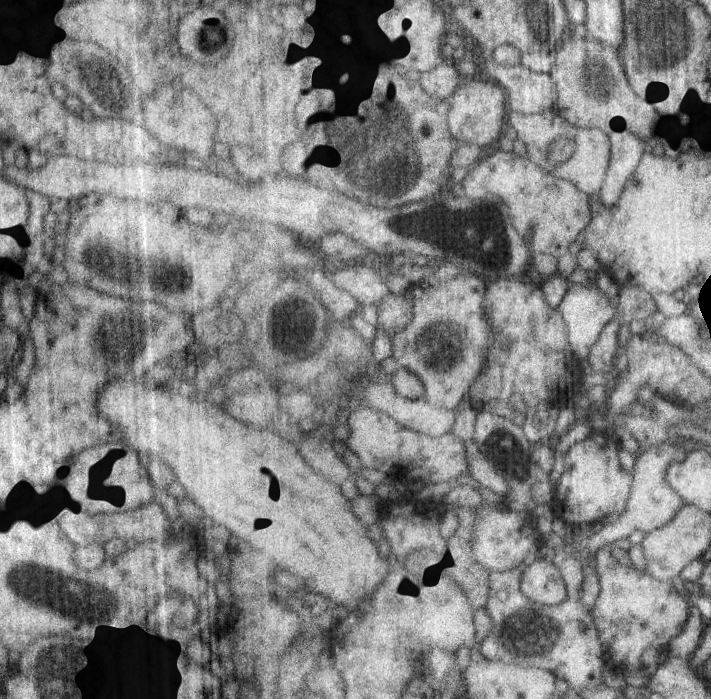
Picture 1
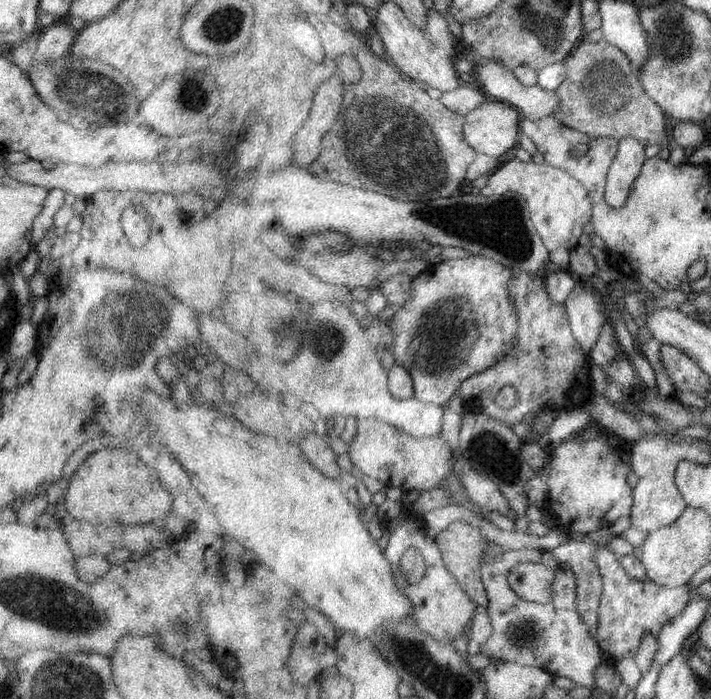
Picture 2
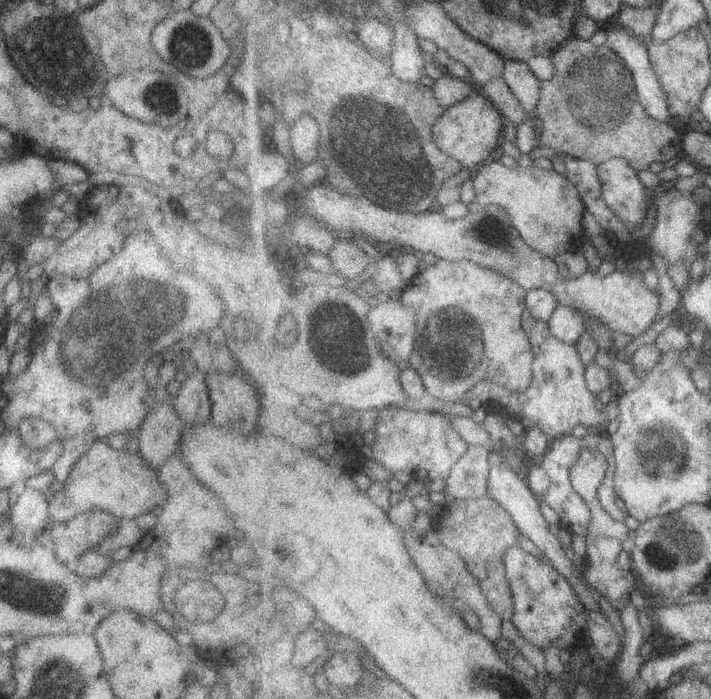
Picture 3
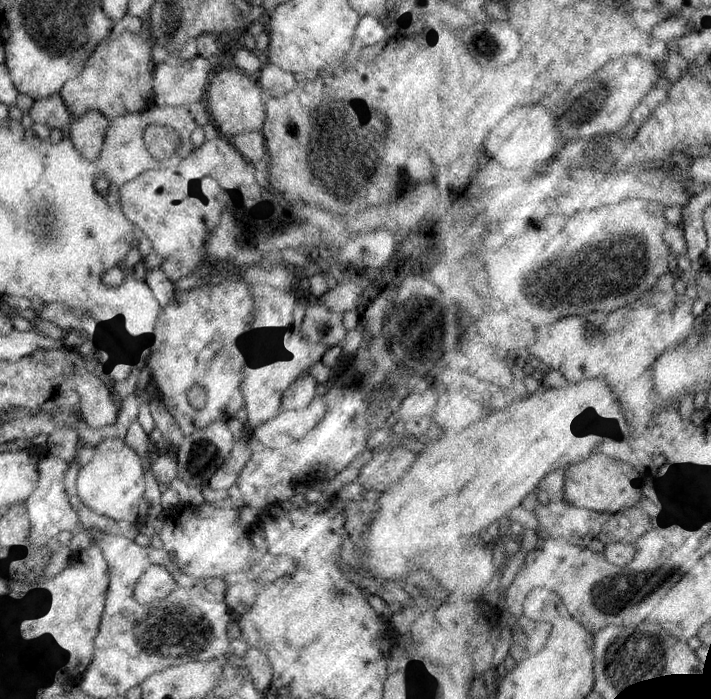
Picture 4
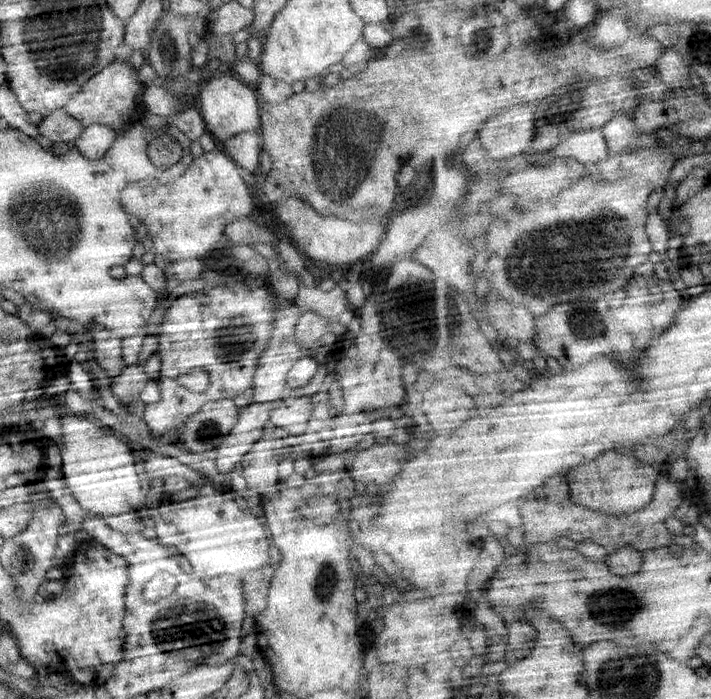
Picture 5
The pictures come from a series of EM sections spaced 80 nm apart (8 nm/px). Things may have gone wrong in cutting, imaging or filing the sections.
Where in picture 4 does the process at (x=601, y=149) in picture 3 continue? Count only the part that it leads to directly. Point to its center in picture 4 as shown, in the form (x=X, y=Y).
(x=116, y=78)

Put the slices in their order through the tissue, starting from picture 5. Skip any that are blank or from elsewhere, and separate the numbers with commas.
5, 4, 1, 2, 3

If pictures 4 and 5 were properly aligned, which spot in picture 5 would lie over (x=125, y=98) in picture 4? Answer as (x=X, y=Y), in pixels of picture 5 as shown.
(x=124, y=113)

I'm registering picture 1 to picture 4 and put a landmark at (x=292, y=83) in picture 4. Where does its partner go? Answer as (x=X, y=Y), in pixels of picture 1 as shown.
(x=419, y=84)

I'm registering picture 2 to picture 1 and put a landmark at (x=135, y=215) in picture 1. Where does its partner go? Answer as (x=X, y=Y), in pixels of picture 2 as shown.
(x=137, y=206)

